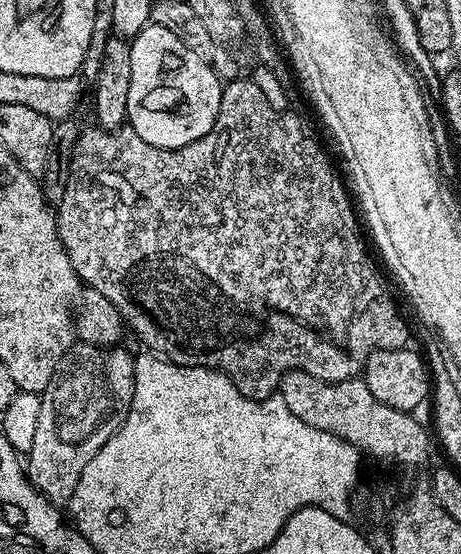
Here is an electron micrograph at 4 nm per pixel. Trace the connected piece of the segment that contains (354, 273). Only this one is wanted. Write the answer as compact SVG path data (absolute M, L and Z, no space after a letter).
M239 78L229 81L223 87L220 110L216 114L212 130L208 130L204 138L188 142L188 146L183 148L152 146L128 126L86 128L79 134L78 141L70 152L70 165L66 168L66 189L62 192L62 201L56 207L58 237L72 262L74 273L115 307L121 319L126 324L130 323L131 330L147 344L145 347L151 353L165 357L172 364L223 372L251 400L265 401L281 385L283 374L289 370L308 372L321 380L348 380L357 377L363 371L371 351L379 348L405 348L409 341L406 339L410 336L393 298L386 293L386 288L370 261L371 249L364 239L364 228L360 223L355 201L344 187L343 177L340 172L338 177L321 142L310 136L309 126L290 111L274 109L253 79Z

